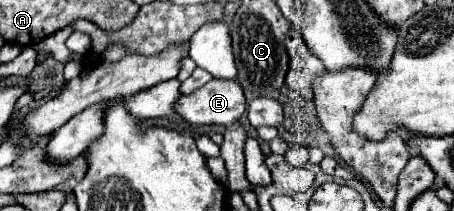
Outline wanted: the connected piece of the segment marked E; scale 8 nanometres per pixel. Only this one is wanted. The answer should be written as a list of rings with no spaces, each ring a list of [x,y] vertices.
[[[212,79],[190,95],[180,95],[176,113],[192,125],[232,125],[246,109],[242,87],[232,79]]]

